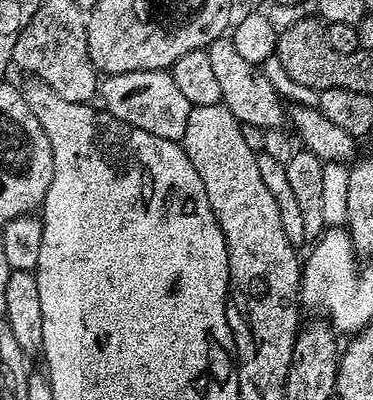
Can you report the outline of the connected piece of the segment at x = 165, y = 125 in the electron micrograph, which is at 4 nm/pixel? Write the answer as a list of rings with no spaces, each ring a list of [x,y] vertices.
[[[155,69],[154,71],[126,71],[109,73],[99,82],[98,97],[103,108],[114,119],[138,127],[138,131],[150,131],[162,139],[183,142],[186,135],[186,119],[190,119],[192,104],[182,95],[178,83],[174,83],[171,72]]]

